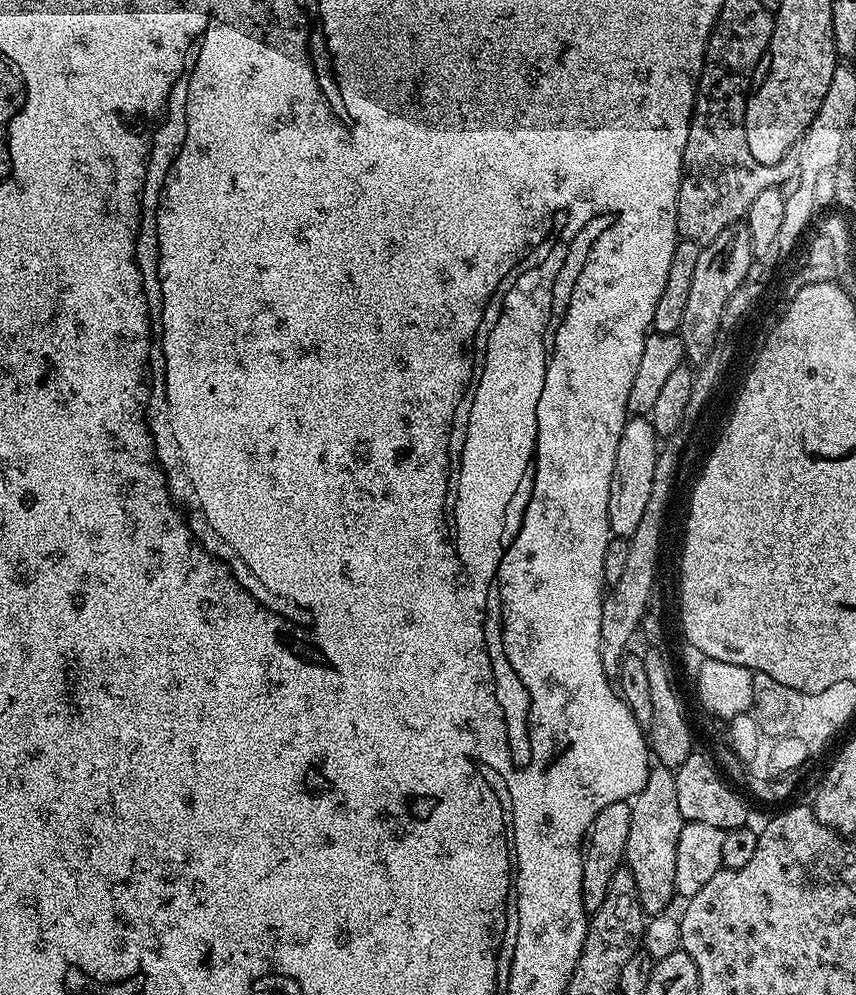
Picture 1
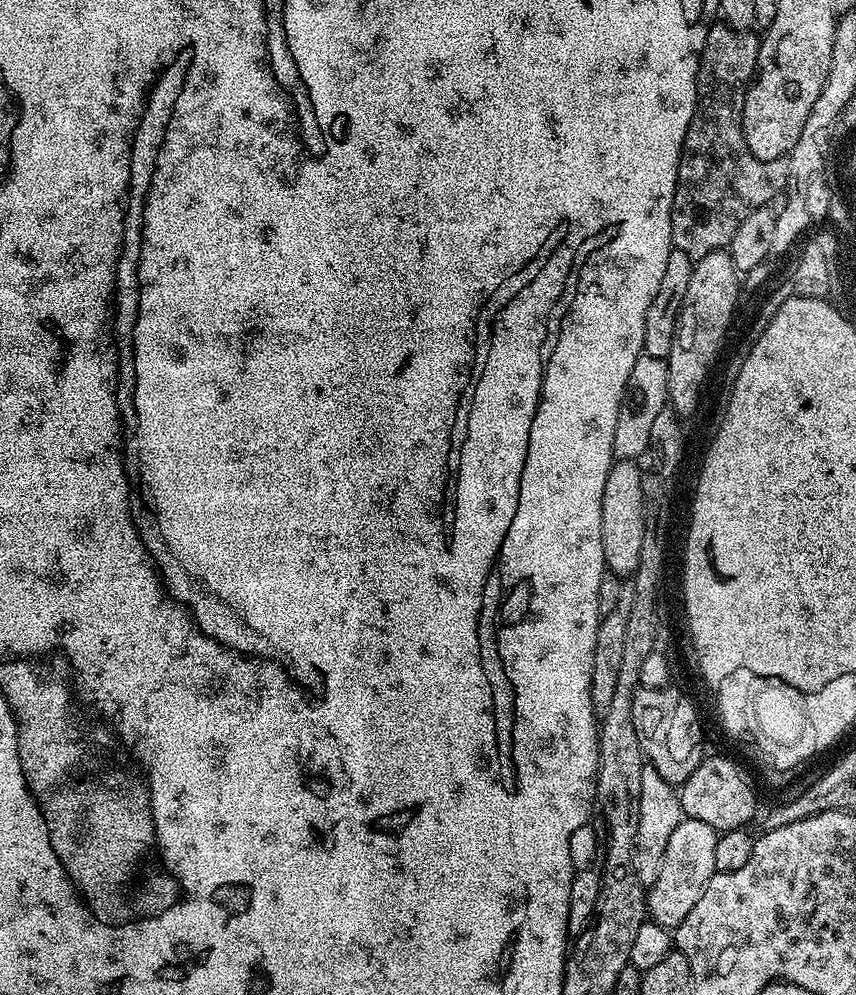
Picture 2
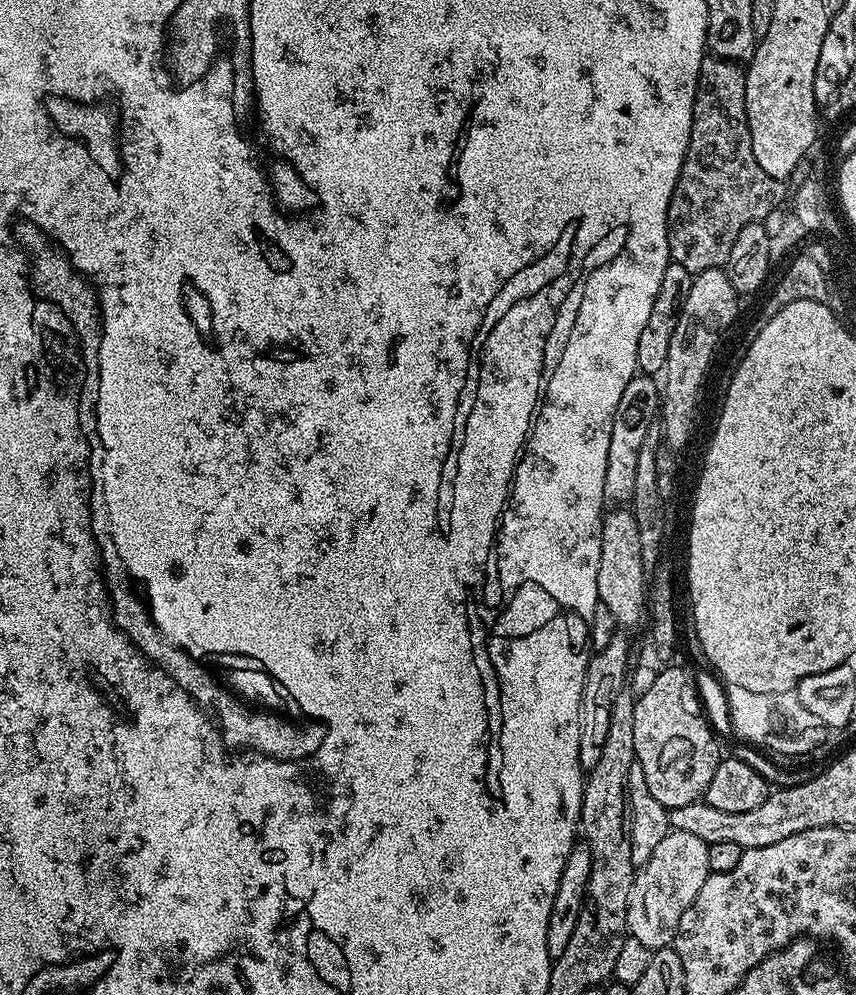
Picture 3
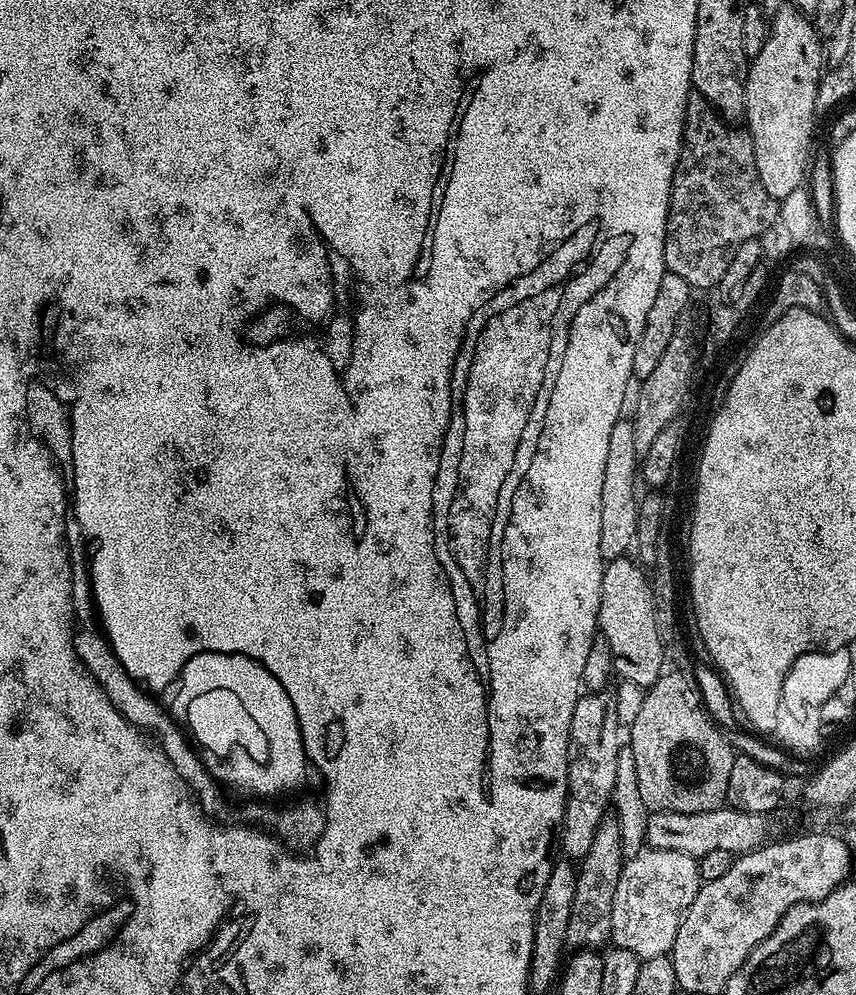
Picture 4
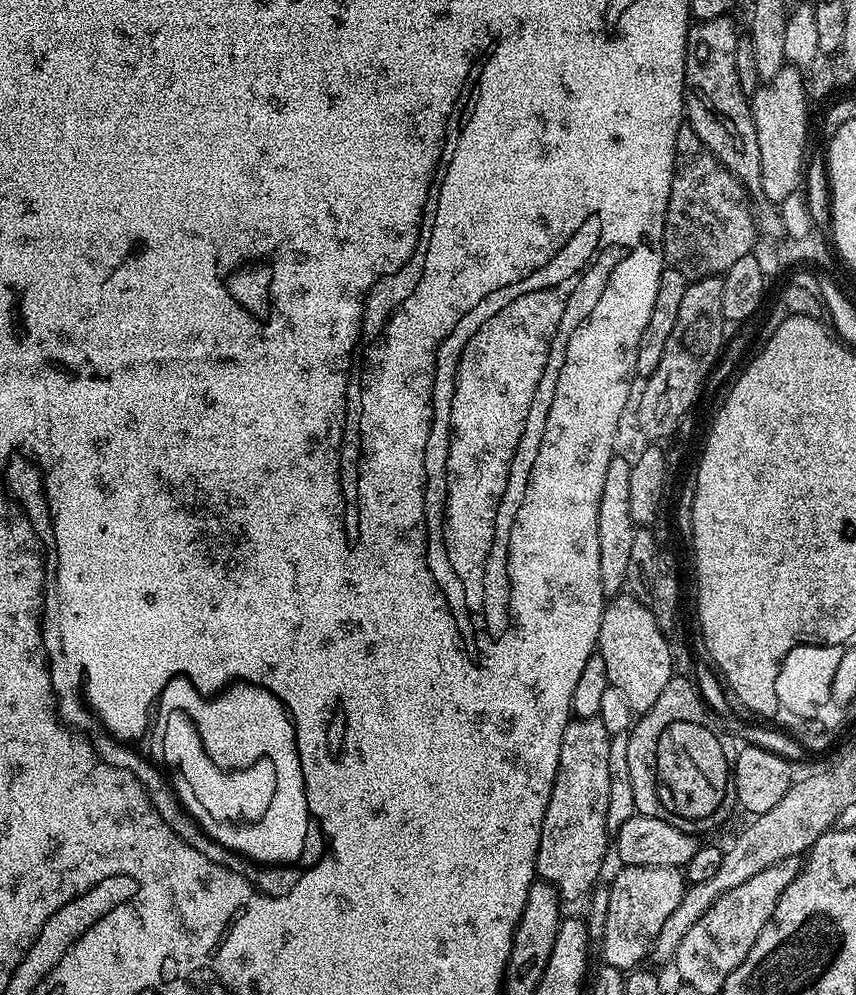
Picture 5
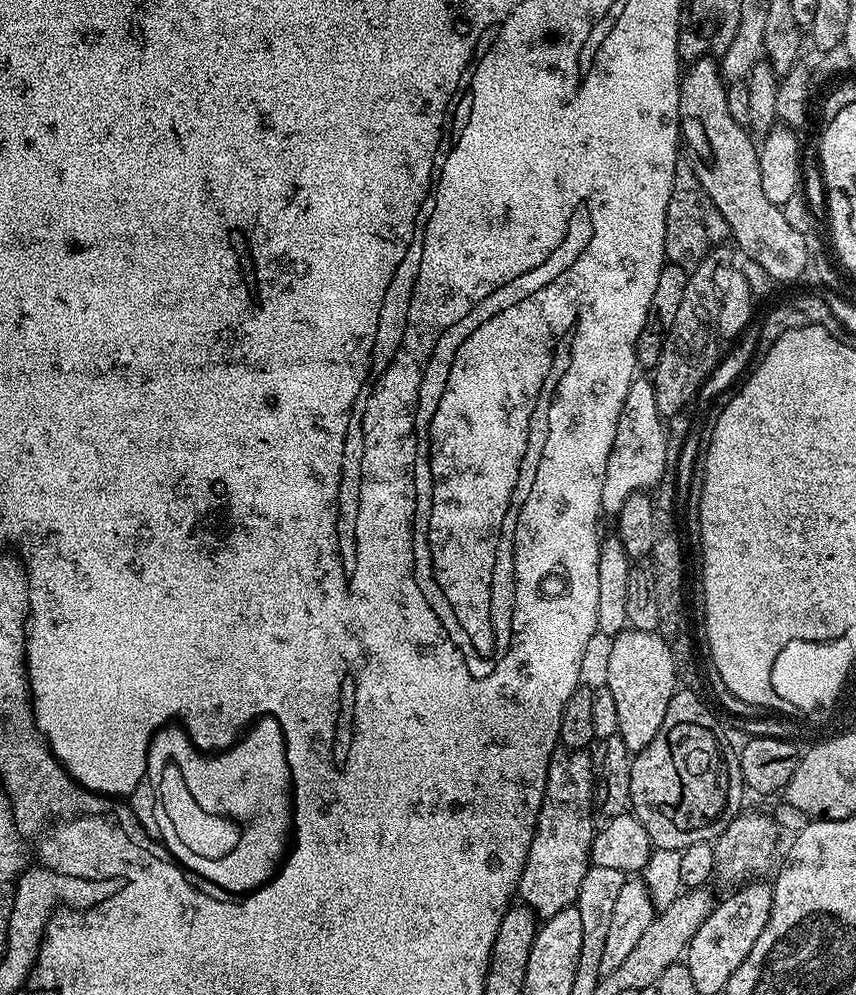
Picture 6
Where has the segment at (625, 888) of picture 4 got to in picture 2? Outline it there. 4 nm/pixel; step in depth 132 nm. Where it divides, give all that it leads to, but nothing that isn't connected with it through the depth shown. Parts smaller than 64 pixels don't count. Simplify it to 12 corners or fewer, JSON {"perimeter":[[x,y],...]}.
{"perimeter":[[683,819],[646,892],[652,921],[675,930],[717,873],[718,833]]}

